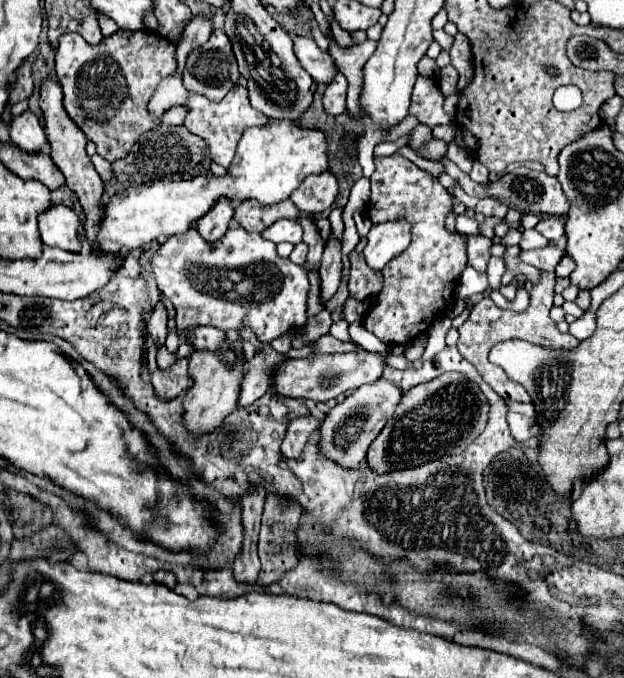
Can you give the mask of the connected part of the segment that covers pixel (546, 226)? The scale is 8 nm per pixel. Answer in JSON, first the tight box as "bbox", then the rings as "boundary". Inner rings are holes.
{"bbox":[536,216,566,242],"boundary":[[[550,216],[550,218],[542,218],[538,224],[536,224],[536,230],[546,236],[550,242],[556,242],[562,234],[564,234],[564,222],[566,222],[566,216],[562,218],[556,218],[556,216]]]}

